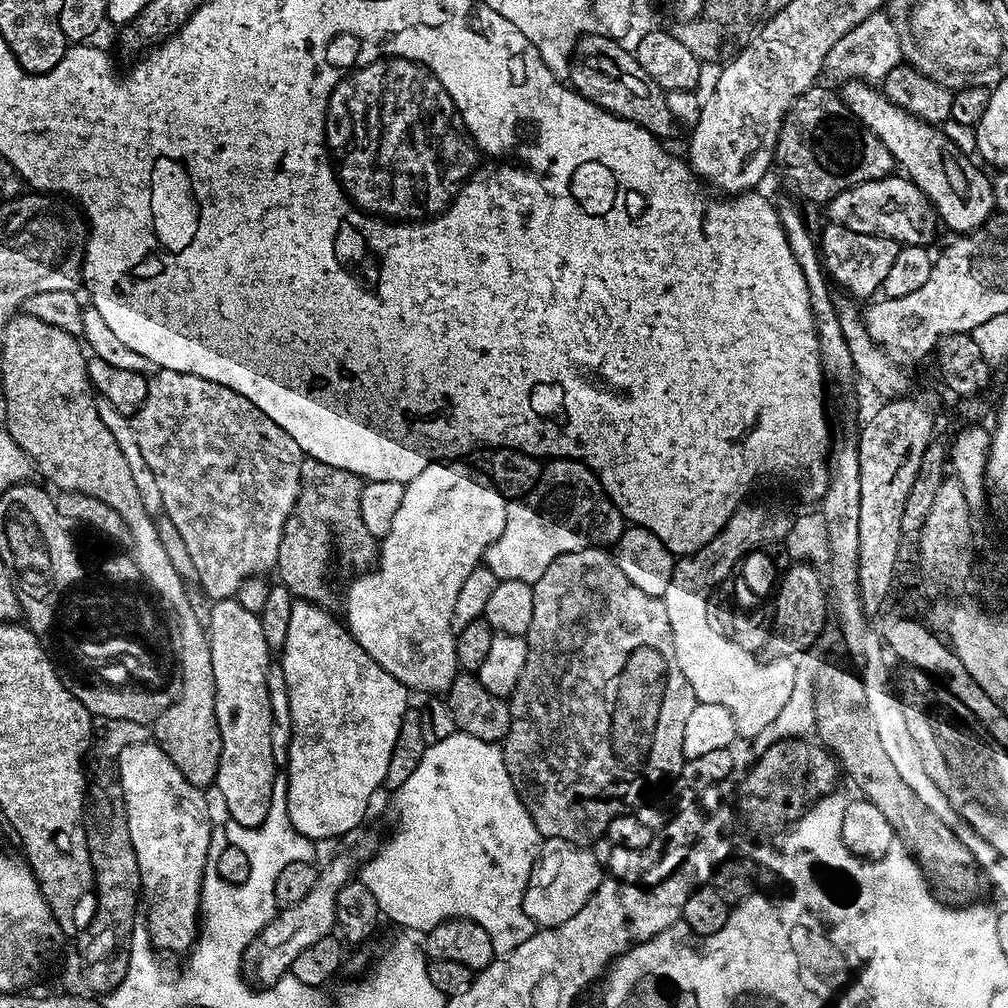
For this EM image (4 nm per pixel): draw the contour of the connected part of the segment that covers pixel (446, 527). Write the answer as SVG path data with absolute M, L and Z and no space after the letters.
M437 462L426 466L426 470L422 470L422 474L418 474L418 478L414 478L409 484L404 485L402 502L399 503L398 510L394 513L394 520L390 522L390 530L379 541L378 559L374 567L363 574L357 575L347 585L342 596L342 608L344 604L345 616L343 616L343 619L346 621L349 634L356 639L358 646L362 650L366 650L366 654L370 654L370 658L374 658L374 662L378 662L378 666L382 666L382 670L394 674L394 678L398 678L398 682L402 682L410 690L416 691L417 688L420 692L428 692L424 694L447 693L453 678L458 675L456 633L452 631L454 601L458 598L458 590L462 590L462 582L466 582L466 578L470 578L470 574L475 568L481 567L484 551L498 539L506 526L508 505L504 495L495 486L489 484L479 472L473 470L469 465L468 468L464 465L464 462Z

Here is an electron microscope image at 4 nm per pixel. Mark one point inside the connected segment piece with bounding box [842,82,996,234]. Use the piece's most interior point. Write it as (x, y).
(962, 197)

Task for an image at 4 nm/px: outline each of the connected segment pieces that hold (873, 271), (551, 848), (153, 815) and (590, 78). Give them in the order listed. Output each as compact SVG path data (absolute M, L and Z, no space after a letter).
M831 222L825 225L825 228L818 232L818 247L827 275L835 283L837 280L844 287L841 289L853 298L872 295L875 297L883 289L886 274L890 274L890 266L894 266L894 258L898 258L901 245L889 236L858 234L858 230L846 230L846 226Z
M545 839L539 845L536 859L531 861L528 870L528 885L522 894L522 907L533 925L540 928L562 926L562 922L574 918L574 914L578 914L578 910L582 910L582 906L590 902L594 890L598 890L598 886L606 879L601 857L599 860L592 851L591 847L571 844L565 840Z
M154 742L126 746L118 763L130 842L134 842L134 854L138 858L140 890L146 904L148 900L146 925L152 947L161 953L187 953L200 935L204 871L213 851L211 850L212 816L208 813L208 800L201 789L186 782L186 778L182 778L182 770L178 770L178 766L174 766L174 762L170 762L170 758L166 758L164 751Z
M581 36L570 60L570 84L590 102L624 120L634 122L657 138L672 136L678 130L663 88L638 66L635 55L605 36Z

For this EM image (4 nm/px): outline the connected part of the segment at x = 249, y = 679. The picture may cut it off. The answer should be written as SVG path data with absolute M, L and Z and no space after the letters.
M239 599L218 600L211 607L208 620L206 616L206 631L214 674L214 714L224 747L214 788L220 791L231 820L247 828L256 828L270 810L272 784L278 775L270 746L272 715L266 690L270 650L262 635L259 615L246 610Z

